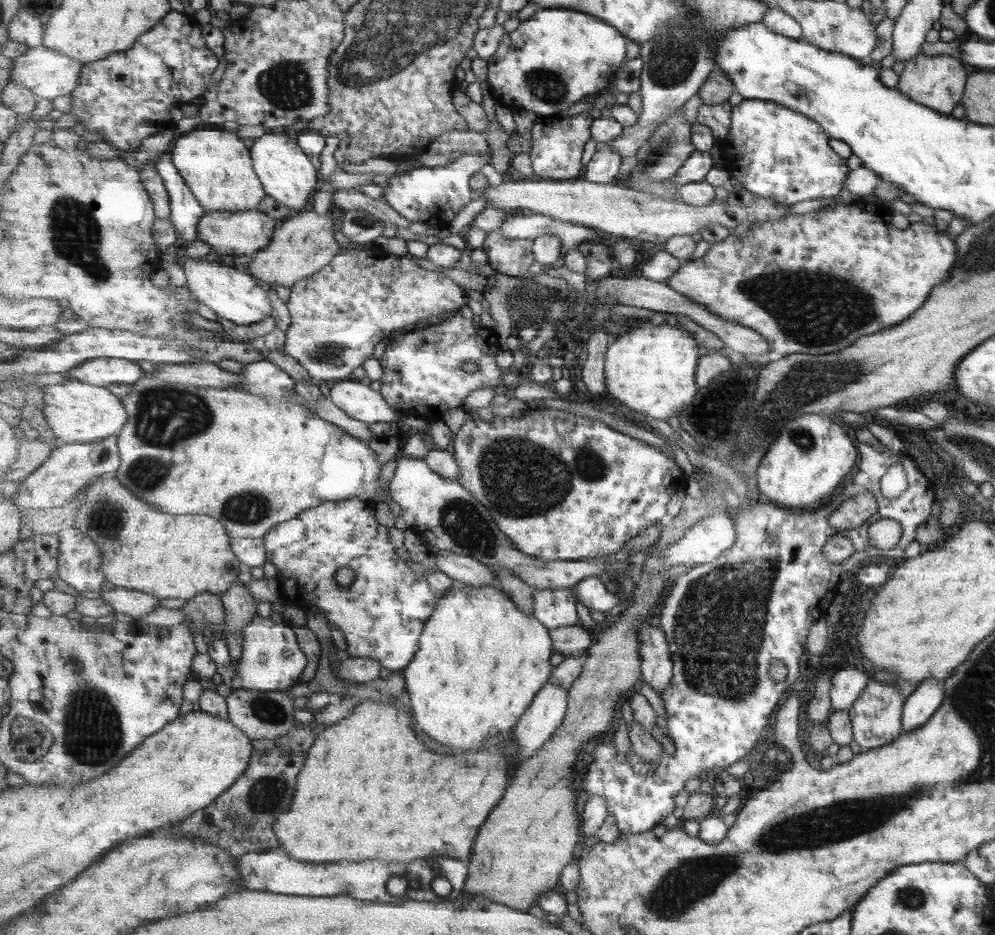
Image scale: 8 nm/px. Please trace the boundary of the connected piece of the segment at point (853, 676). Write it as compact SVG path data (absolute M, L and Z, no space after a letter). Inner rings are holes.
M846 666L837 674L833 674L829 689L830 705L833 710L849 709L859 698L867 681L865 674L853 666Z

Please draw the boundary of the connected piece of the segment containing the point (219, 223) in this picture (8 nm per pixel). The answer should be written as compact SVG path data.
M259 210L243 212L207 212L199 223L199 238L211 245L211 248L220 254L255 254L262 251L273 240L277 224L271 216Z

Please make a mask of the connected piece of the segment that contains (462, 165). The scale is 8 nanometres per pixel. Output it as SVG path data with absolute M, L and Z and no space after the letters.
M468 154L460 156L452 163L438 167L418 167L407 172L399 172L388 178L382 198L410 221L425 223L444 232L463 206L473 200L472 175L491 162L490 154Z

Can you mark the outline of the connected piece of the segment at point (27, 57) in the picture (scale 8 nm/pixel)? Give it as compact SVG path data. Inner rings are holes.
M45 45L30 48L20 58L15 59L11 82L22 84L32 90L39 99L55 100L59 96L67 96L79 86L81 80L81 70L84 66L77 61L69 59L68 56L51 50Z

